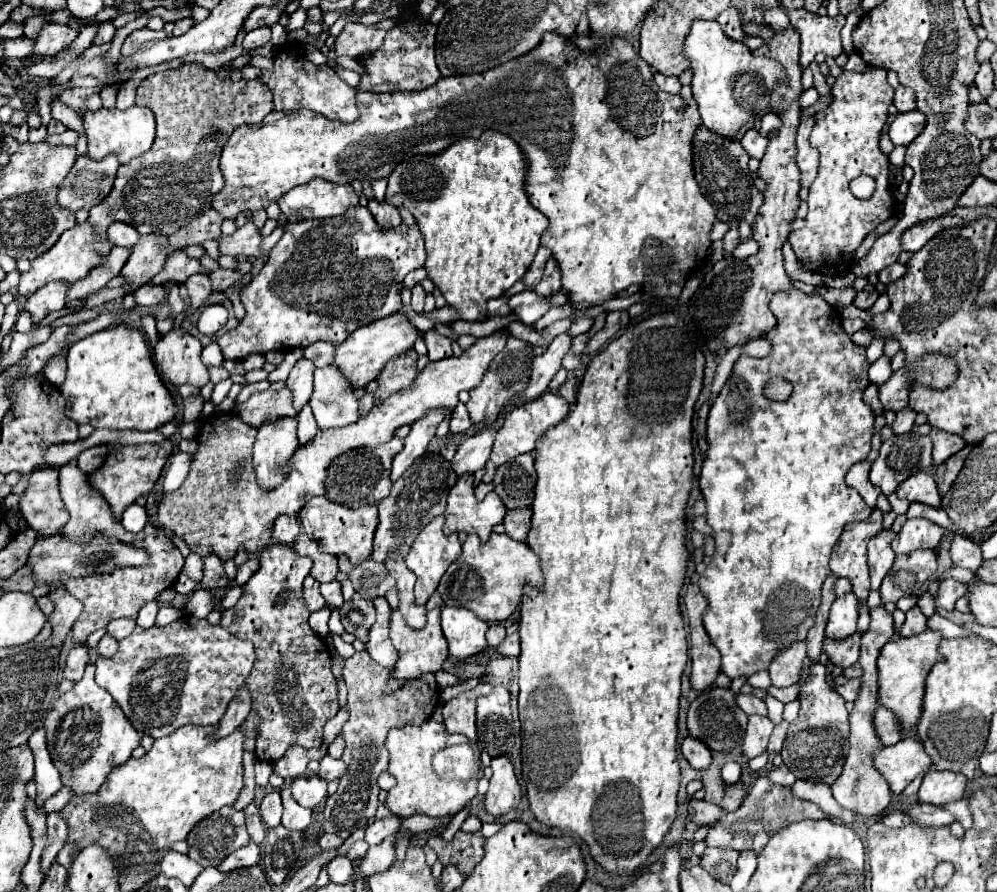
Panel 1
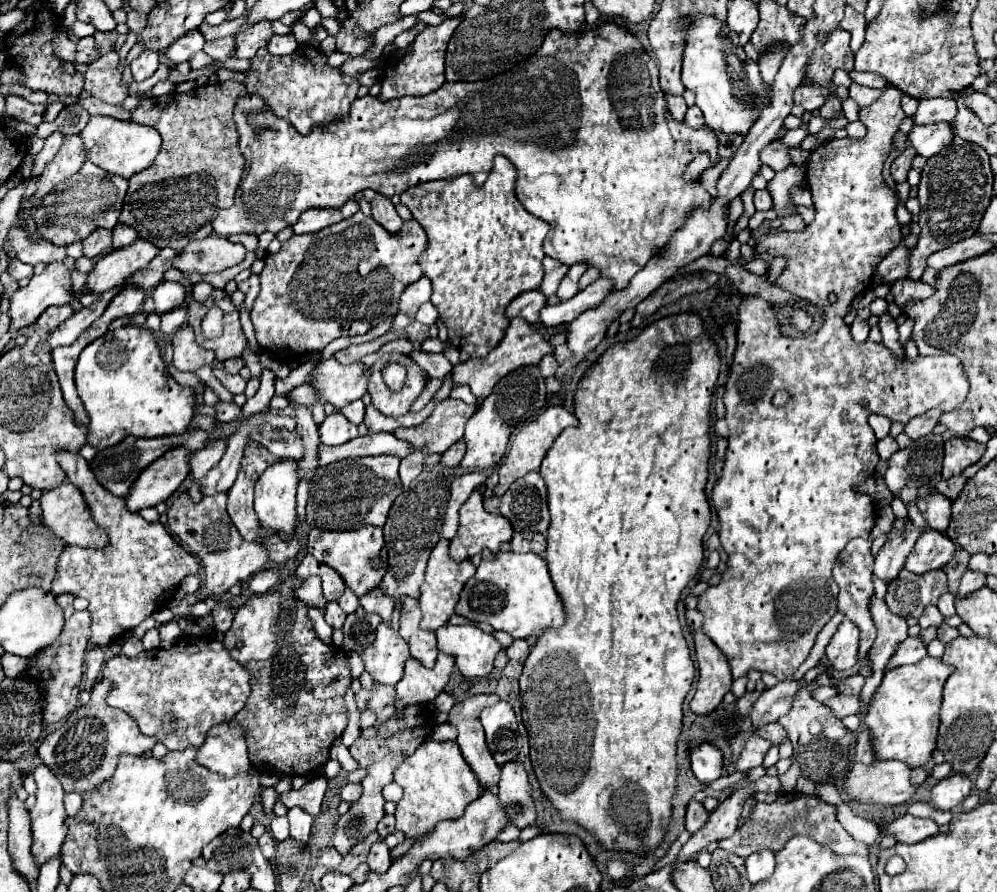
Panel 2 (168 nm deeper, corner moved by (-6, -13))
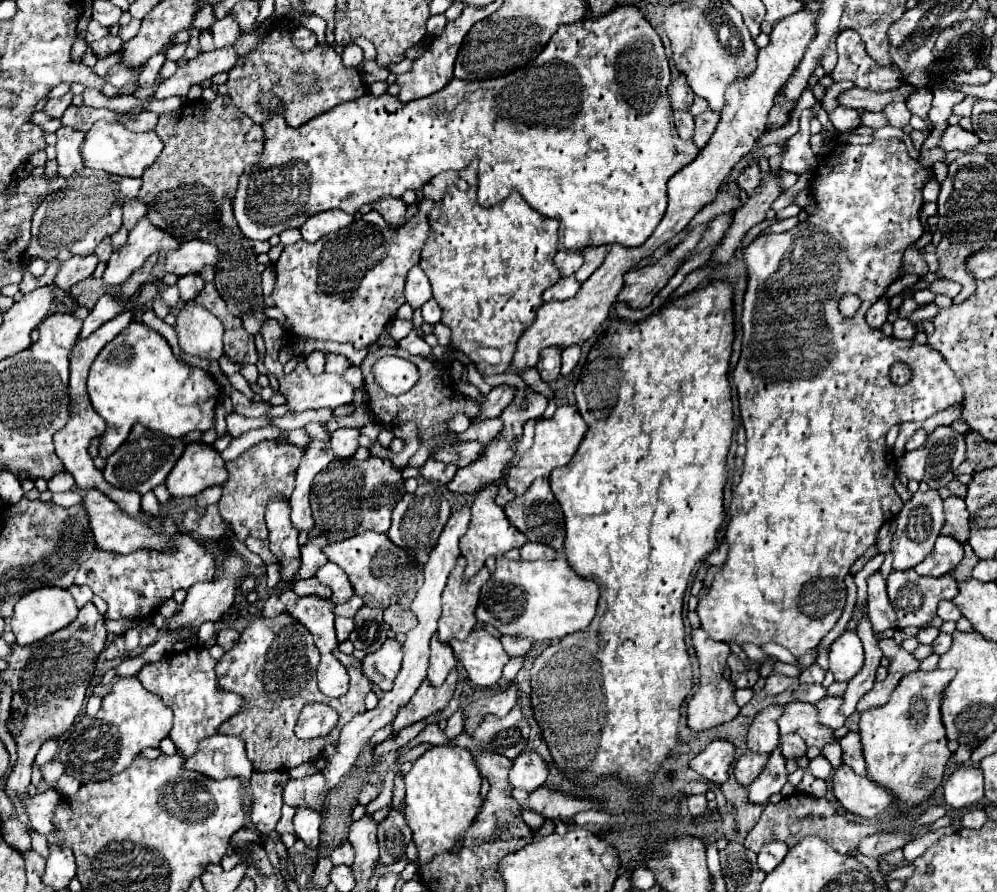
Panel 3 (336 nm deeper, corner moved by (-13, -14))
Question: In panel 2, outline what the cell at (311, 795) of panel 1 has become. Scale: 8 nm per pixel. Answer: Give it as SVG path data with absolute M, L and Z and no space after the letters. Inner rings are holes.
M315 777L315 779L307 781L301 789L291 789L291 791L283 793L279 799L287 809L301 807L309 815L317 817L319 811L321 811L321 801L323 801L325 789L327 789L327 779L325 777Z

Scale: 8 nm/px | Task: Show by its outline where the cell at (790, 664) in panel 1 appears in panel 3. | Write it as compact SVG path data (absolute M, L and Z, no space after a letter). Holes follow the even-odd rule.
M780 704L768 706L756 714L750 730L748 730L748 748L754 752L770 754L778 746L778 716L782 714Z

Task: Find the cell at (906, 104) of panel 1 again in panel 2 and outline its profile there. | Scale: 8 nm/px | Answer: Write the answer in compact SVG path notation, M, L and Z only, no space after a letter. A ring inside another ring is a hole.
M935 97L935 99L921 99L919 109L913 115L915 125L925 125L925 123L937 123L937 121L947 121L951 123L957 115L957 103L947 97Z

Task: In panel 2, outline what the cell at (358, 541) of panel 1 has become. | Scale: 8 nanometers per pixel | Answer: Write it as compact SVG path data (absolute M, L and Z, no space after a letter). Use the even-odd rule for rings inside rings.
M361 527L359 531L319 531L309 533L307 551L321 563L333 567L345 581L345 585L357 595L363 597L371 589L377 589L383 575L387 573L387 549L383 541L381 527Z

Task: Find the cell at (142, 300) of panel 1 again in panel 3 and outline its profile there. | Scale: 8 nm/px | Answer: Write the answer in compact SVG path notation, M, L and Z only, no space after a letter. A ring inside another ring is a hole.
M186 274L186 276L178 278L176 286L178 286L178 292L180 292L180 300L190 302L200 294L200 290L204 286L204 280L198 274Z

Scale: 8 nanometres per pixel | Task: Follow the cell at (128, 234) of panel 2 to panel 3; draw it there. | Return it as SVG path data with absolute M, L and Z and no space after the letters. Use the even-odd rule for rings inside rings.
M138 198L126 202L122 206L122 210L124 210L124 226L126 226L126 230L132 230L136 226L136 222L142 216L146 216L146 204L142 204Z

